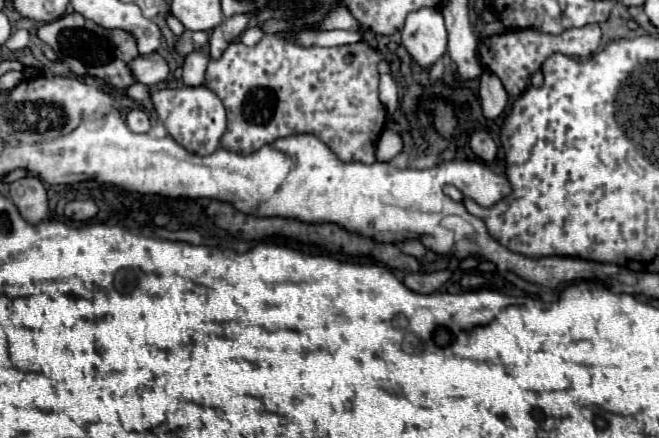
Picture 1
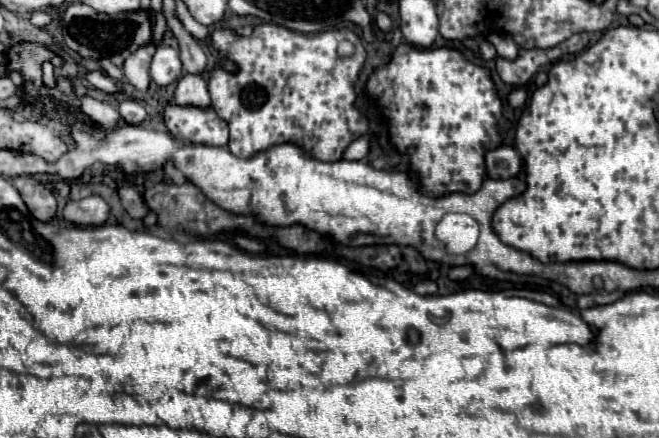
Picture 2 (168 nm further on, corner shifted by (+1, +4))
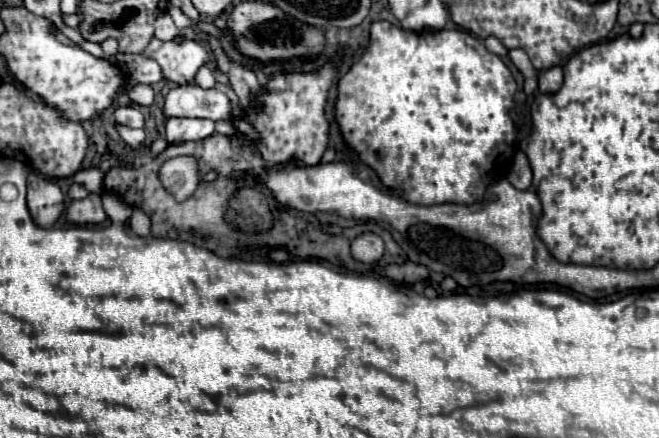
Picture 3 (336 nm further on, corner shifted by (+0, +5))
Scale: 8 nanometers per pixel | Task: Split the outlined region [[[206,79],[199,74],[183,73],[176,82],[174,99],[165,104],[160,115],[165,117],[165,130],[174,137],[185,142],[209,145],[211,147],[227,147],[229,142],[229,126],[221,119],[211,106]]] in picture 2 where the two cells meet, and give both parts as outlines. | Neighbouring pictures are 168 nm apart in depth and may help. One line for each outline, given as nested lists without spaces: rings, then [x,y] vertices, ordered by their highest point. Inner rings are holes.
[[[183,73],[176,82],[174,99],[176,104],[192,104],[194,107],[210,107],[206,79],[199,74]]]
[[[170,102],[165,104],[160,117],[165,117],[167,126],[163,126],[164,129],[179,140],[211,147],[228,146],[229,126],[212,106],[194,107]]]

